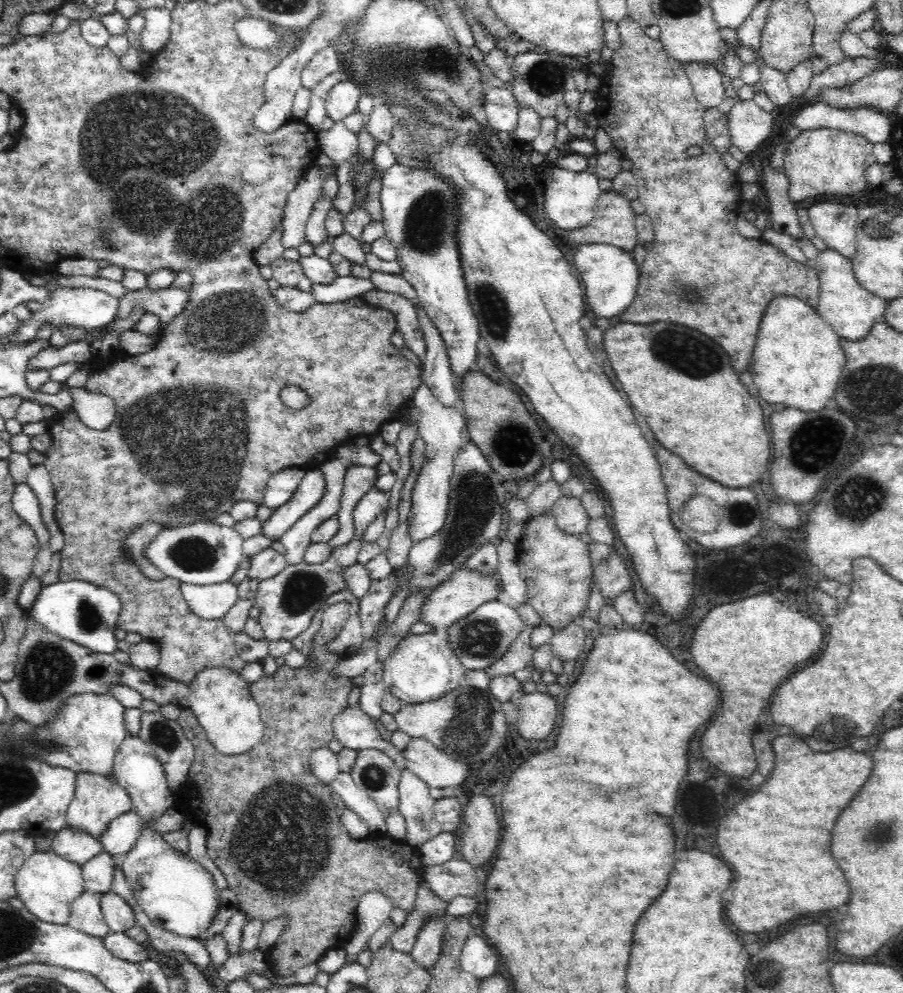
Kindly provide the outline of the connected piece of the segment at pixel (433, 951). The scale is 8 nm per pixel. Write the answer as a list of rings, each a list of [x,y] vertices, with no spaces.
[[[436,917],[426,920],[417,934],[414,948],[410,954],[421,968],[431,972],[442,952],[442,939],[447,927],[448,918]]]

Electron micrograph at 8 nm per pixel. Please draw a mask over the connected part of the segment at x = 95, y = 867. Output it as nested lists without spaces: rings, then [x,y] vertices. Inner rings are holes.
[[[106,851],[87,860],[82,866],[82,878],[86,891],[106,894],[112,888],[115,857]]]

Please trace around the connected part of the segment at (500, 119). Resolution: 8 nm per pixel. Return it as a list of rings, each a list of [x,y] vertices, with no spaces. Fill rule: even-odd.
[[[486,88],[484,110],[488,124],[497,132],[513,134],[518,126],[519,104],[510,88]]]

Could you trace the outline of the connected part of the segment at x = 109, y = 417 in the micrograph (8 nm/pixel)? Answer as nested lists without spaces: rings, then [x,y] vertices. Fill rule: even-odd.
[[[84,387],[73,388],[71,393],[78,418],[88,428],[106,430],[116,418],[116,404],[109,396],[88,392]]]

